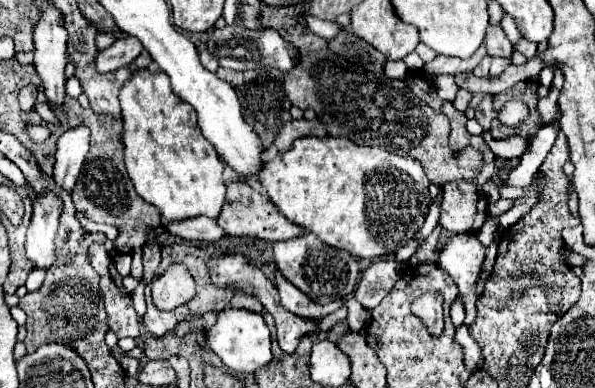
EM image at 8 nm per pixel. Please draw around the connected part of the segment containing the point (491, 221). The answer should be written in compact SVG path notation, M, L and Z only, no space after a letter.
M488 216L486 226L478 232L478 238L482 240L482 244L484 244L484 246L490 246L490 244L492 244L492 240L494 240L494 236L492 236L492 232L494 232L494 224L498 224L498 218Z

